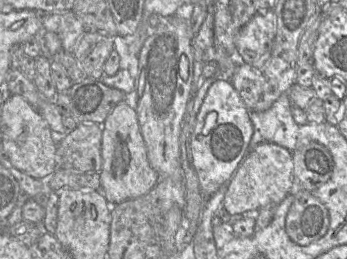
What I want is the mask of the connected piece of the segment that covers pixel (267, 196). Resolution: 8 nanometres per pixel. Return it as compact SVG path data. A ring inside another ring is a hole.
M260 143L252 151L247 151L227 183L223 206L231 216L251 210L259 211L266 206L278 206L289 194L292 182L292 152L274 143Z

